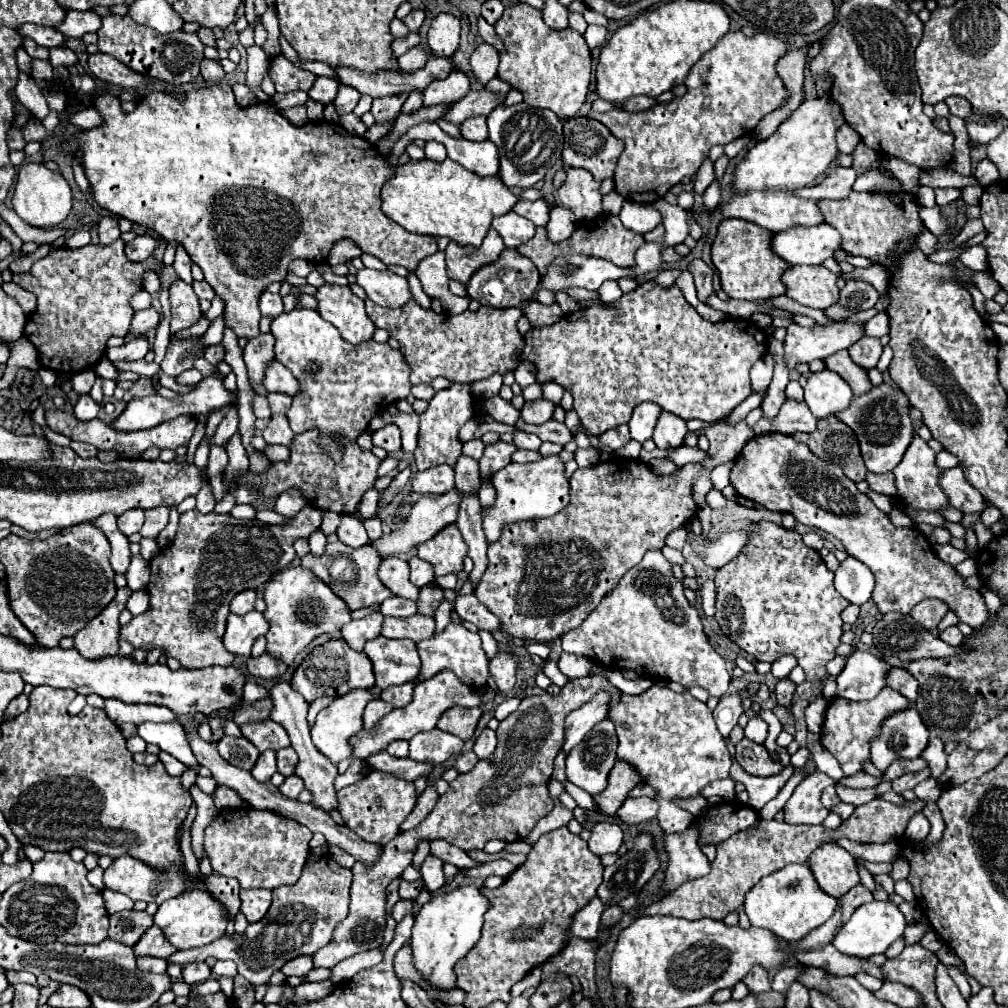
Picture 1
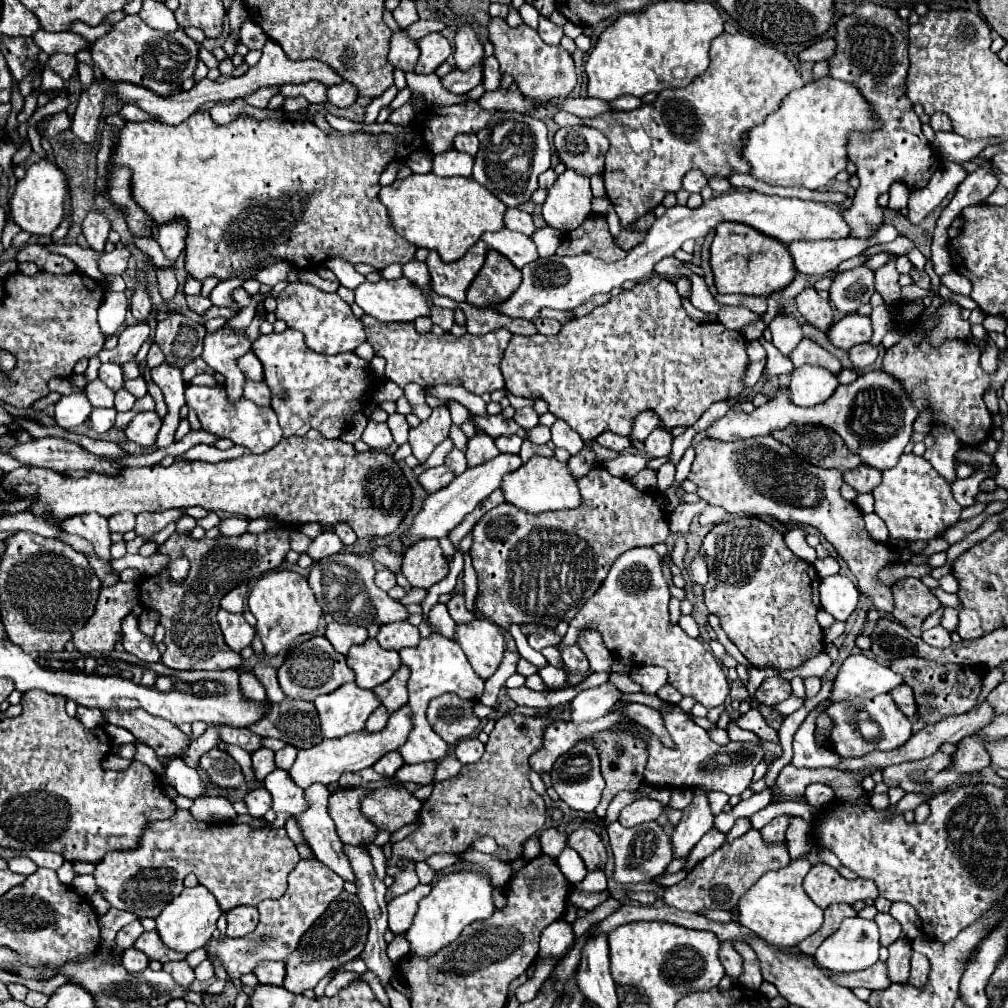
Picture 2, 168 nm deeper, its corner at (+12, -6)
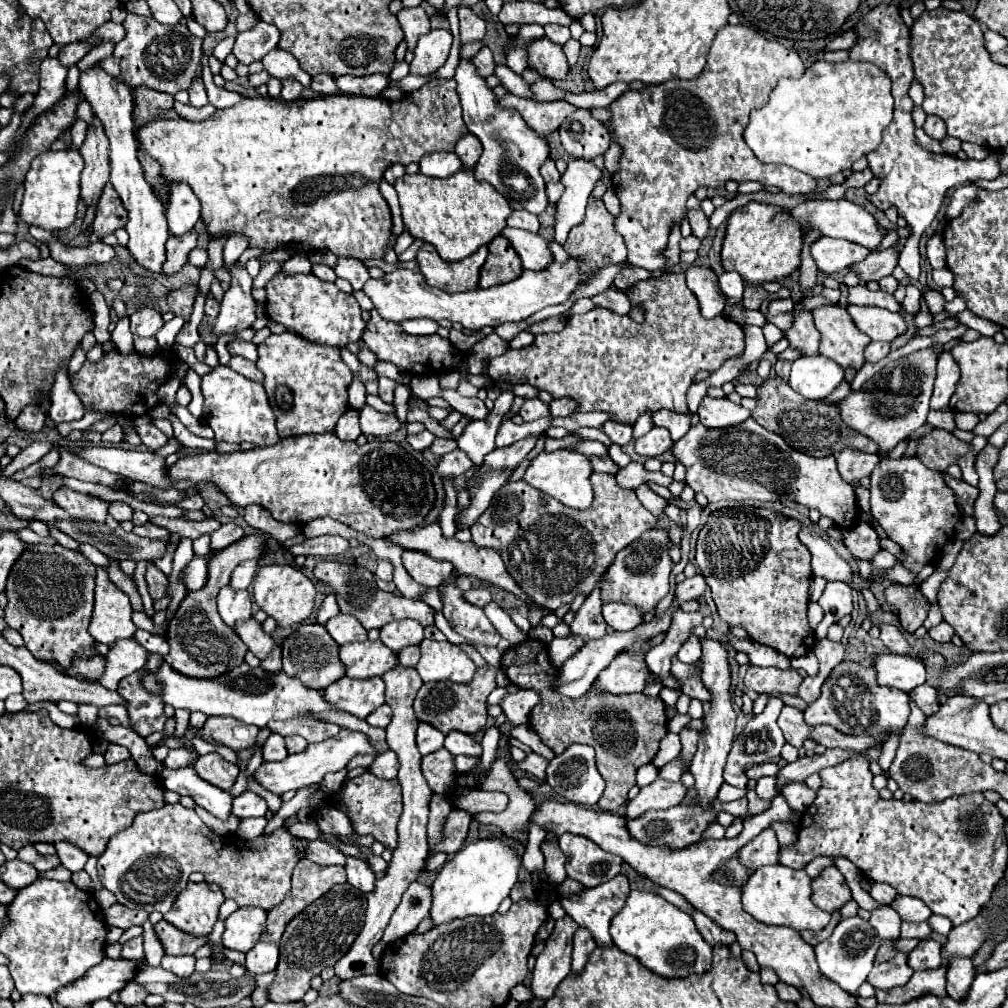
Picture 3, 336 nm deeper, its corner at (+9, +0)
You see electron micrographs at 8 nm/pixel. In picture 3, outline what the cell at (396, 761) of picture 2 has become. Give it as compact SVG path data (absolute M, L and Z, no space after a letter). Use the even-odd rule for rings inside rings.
M385 751L375 757L369 771L381 779L395 779L397 771L399 771L399 759L393 751Z

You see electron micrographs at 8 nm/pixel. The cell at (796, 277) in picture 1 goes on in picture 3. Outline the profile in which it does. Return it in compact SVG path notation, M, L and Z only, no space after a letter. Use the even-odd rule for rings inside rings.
M839 305L819 307L819 309L813 311L813 319L815 319L815 325L817 325L819 333L821 333L819 355L837 361L843 369L851 367L851 369L859 371L859 369L863 367L863 363L865 363L863 351L865 351L865 347L867 347L867 343L869 343L871 339L855 327L855 323L851 321L851 317L849 317L849 313L845 311L845 307L839 307Z

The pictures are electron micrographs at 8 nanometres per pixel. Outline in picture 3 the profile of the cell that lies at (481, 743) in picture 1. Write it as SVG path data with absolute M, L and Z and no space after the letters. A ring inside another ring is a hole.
M461 731L447 733L443 747L453 755L481 755L481 745L471 735L465 735Z

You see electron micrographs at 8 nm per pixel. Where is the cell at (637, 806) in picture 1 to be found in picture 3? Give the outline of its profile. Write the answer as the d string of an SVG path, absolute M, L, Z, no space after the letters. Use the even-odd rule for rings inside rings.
M655 779L653 783L641 787L639 795L627 803L625 815L629 819L635 819L649 809L669 809L679 805L685 799L685 795L687 795L687 787L681 781L671 783L665 779Z

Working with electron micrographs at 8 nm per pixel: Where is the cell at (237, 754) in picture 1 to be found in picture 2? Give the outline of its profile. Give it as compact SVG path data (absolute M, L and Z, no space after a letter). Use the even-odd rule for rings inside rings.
M218 747L200 757L200 767L218 787L244 787L244 773L236 759Z

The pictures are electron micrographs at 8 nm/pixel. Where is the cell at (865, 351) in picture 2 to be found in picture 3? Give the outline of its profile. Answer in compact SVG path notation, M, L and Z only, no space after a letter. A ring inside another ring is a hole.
M871 341L867 345L867 349L865 349L865 359L875 363L875 361L881 361L883 357L887 357L887 353L889 353L889 343L885 343L885 341Z

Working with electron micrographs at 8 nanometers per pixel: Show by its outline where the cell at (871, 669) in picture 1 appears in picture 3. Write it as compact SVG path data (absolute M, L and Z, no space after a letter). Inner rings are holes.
M877 655L873 665L877 667L879 685L899 687L901 691L909 693L925 683L925 665L915 657Z

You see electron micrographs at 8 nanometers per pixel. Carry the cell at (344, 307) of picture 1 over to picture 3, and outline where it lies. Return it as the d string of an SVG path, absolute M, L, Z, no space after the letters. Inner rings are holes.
M277 273L265 285L265 291L267 291L265 301L267 317L275 323L281 323L285 329L305 337L311 343L345 347L349 343L357 343L363 335L365 321L361 319L361 307L355 301L355 297L339 291L335 283L317 279L313 273L309 275Z

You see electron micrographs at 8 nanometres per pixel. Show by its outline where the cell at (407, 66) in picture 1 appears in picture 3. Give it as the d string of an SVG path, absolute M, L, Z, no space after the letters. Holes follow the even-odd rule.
M403 7L397 13L397 17L399 17L399 23L401 23L401 29L405 33L405 39L407 39L407 47L409 49L415 49L417 39L421 35L425 35L425 33L431 31L429 17L423 11L423 7Z

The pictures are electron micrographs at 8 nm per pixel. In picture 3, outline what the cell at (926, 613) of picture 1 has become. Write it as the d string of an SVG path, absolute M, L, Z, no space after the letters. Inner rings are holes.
M891 585L885 591L887 603L899 613L899 623L905 631L917 631L927 619L929 603L913 585Z

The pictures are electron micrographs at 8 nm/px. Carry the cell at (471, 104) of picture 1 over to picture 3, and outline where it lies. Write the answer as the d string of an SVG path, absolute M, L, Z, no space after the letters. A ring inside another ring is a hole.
M541 79L541 81L533 83L531 89L535 93L535 101L543 101L543 103L545 101L559 101L559 99L563 99L567 95L567 91L557 89L549 79Z

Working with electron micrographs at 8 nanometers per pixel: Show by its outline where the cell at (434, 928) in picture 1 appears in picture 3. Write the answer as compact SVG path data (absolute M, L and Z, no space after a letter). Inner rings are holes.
M489 835L467 843L445 863L431 887L433 923L441 925L453 919L461 919L465 915L493 915L499 903L509 897L509 891L517 883L519 867L521 859L503 835Z

